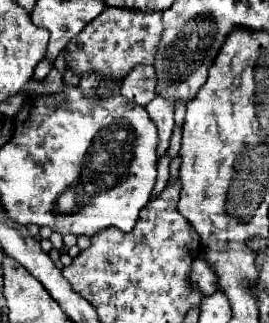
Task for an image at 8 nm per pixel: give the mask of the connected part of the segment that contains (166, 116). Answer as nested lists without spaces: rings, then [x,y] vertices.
[[[157,95],[145,107],[145,111],[151,117],[151,121],[157,125],[157,131],[159,131],[159,161],[161,161],[161,157],[167,153],[169,139],[171,139],[171,133],[173,133],[173,127],[175,127],[175,123],[173,123],[173,109],[171,109],[167,99]]]

